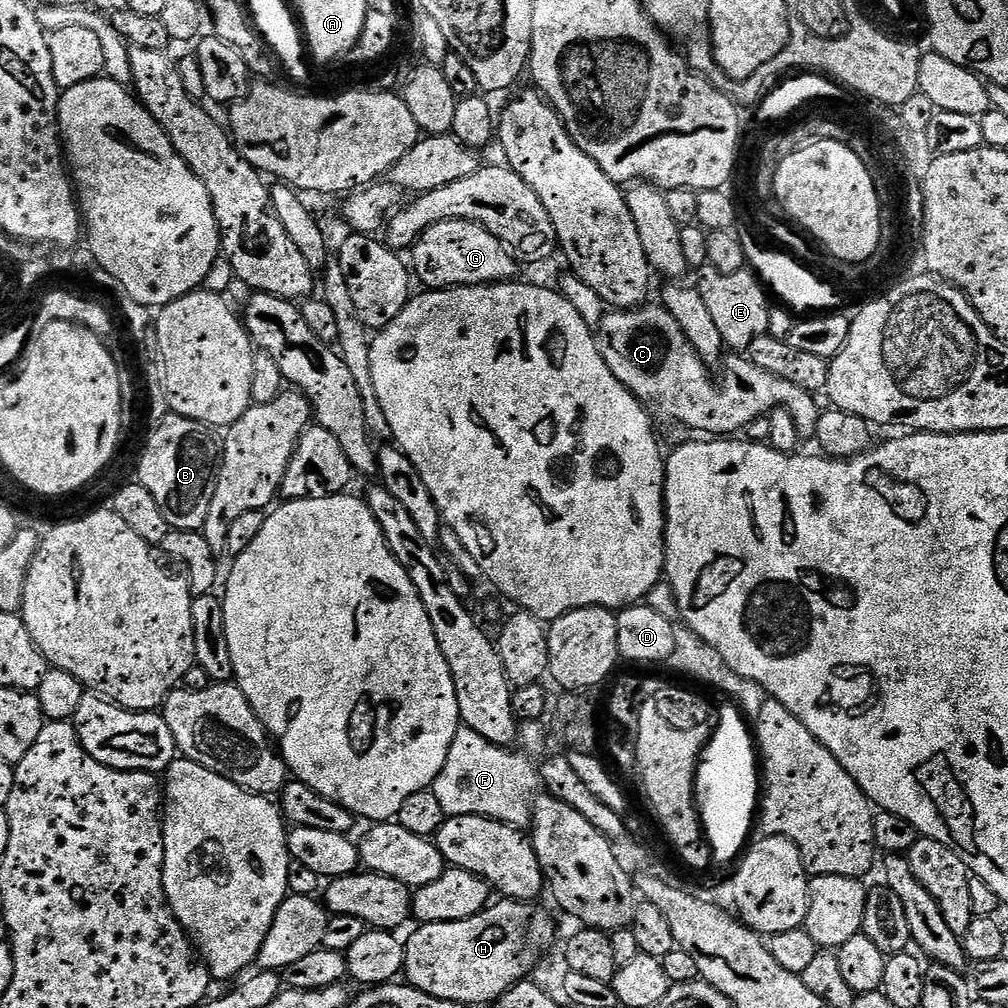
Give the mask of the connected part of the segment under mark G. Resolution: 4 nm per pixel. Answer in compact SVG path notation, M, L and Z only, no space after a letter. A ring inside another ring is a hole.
M450 220L438 222L425 230L416 243L410 248L410 264L414 269L417 281L424 283L428 290L438 288L455 288L462 284L499 284L513 279L516 272L516 260L518 256L507 244L503 244L490 230L486 230L481 224L475 224L473 220Z

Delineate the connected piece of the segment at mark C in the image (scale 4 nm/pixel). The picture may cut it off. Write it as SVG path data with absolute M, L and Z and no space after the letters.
M652 303L609 311L598 325L598 343L606 366L639 400L657 404L672 419L712 438L731 437L776 408L788 408L801 437L815 433L822 408L816 405L817 397L813 393L758 366L744 354L732 354L723 361L724 381L715 384L708 373L709 365L696 353L674 314L663 303Z

